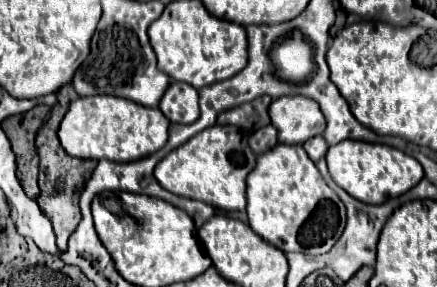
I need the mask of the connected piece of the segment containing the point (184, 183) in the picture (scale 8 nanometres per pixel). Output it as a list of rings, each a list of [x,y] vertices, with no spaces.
[[[214,125],[200,131],[178,149],[170,151],[170,155],[156,165],[154,175],[158,183],[174,195],[198,199],[224,211],[244,211],[246,177],[254,167],[256,167],[256,153],[248,147],[244,131],[230,125],[224,127]]]

